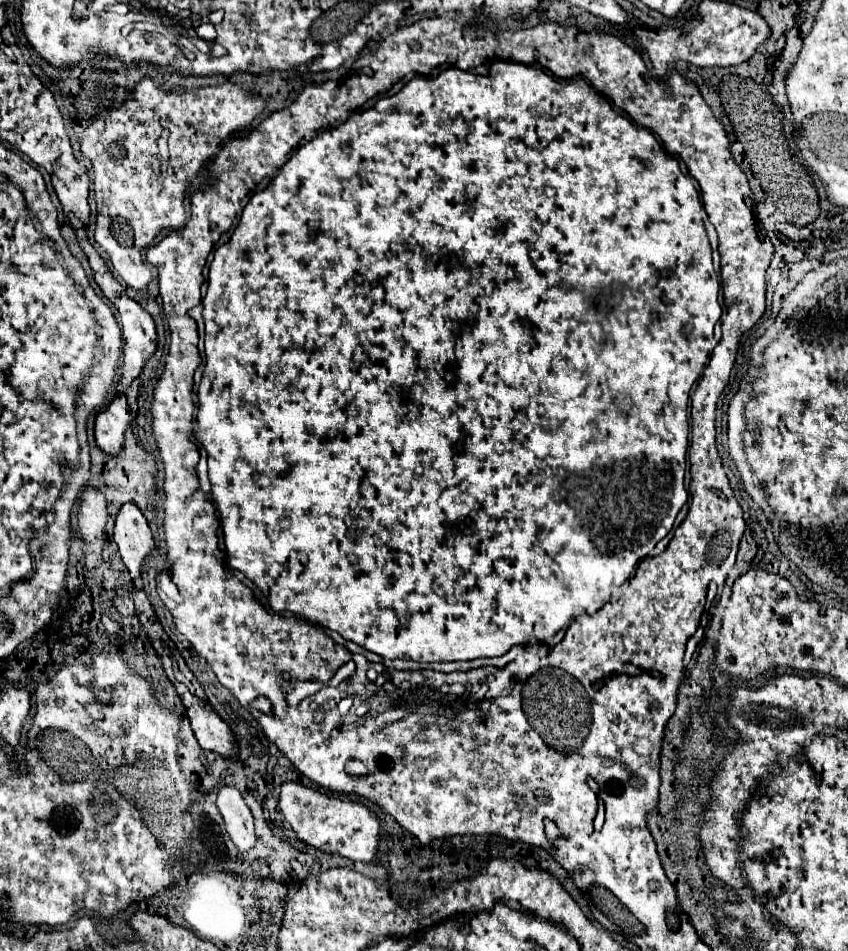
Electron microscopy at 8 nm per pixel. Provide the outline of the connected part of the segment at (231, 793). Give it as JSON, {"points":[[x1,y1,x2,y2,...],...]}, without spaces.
{"points":[[229,786,221,788,219,798,217,798,217,808,225,820,227,832,231,836,233,844,237,846,237,850,249,852,255,846,257,838,255,838,255,830,253,830,251,810,243,802,239,790,229,788]]}

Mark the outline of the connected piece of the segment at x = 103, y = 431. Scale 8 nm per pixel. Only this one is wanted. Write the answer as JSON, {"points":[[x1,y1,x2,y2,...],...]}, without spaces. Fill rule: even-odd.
{"points":[[123,394,115,396,115,400,95,418,95,440,97,446,111,458,123,452,125,432,129,424,127,400]]}

